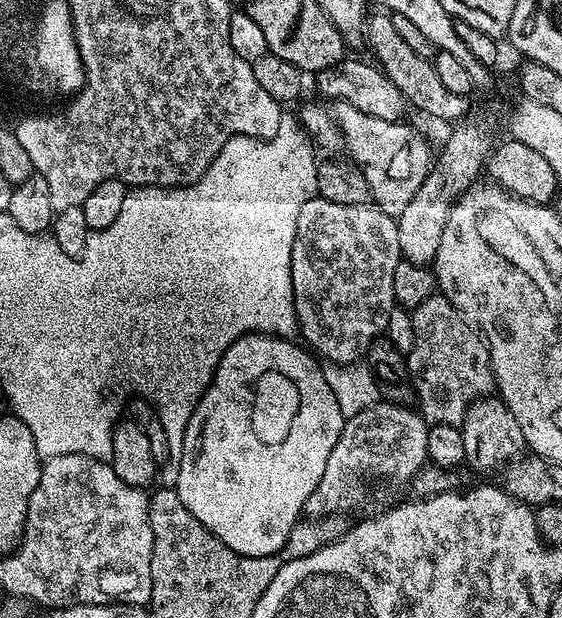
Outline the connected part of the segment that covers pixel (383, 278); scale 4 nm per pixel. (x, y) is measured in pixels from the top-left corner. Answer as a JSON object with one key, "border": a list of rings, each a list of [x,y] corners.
{"border":[[[318,195],[314,196],[312,200],[303,202],[303,210],[299,210],[299,222],[295,230],[295,242],[291,250],[293,305],[295,306],[295,314],[297,315],[299,336],[302,336],[300,339],[304,341],[322,361],[340,364],[342,366],[348,366],[360,361],[362,357],[368,353],[369,347],[384,333],[385,327],[387,326],[387,318],[391,314],[393,307],[395,307],[395,301],[393,299],[393,295],[395,294],[395,266],[399,266],[401,260],[399,230],[397,229],[396,219],[387,214],[383,214],[383,210],[379,210],[376,204],[370,202],[367,204],[356,204],[355,206],[343,206],[339,202],[327,202],[327,198]]]}

